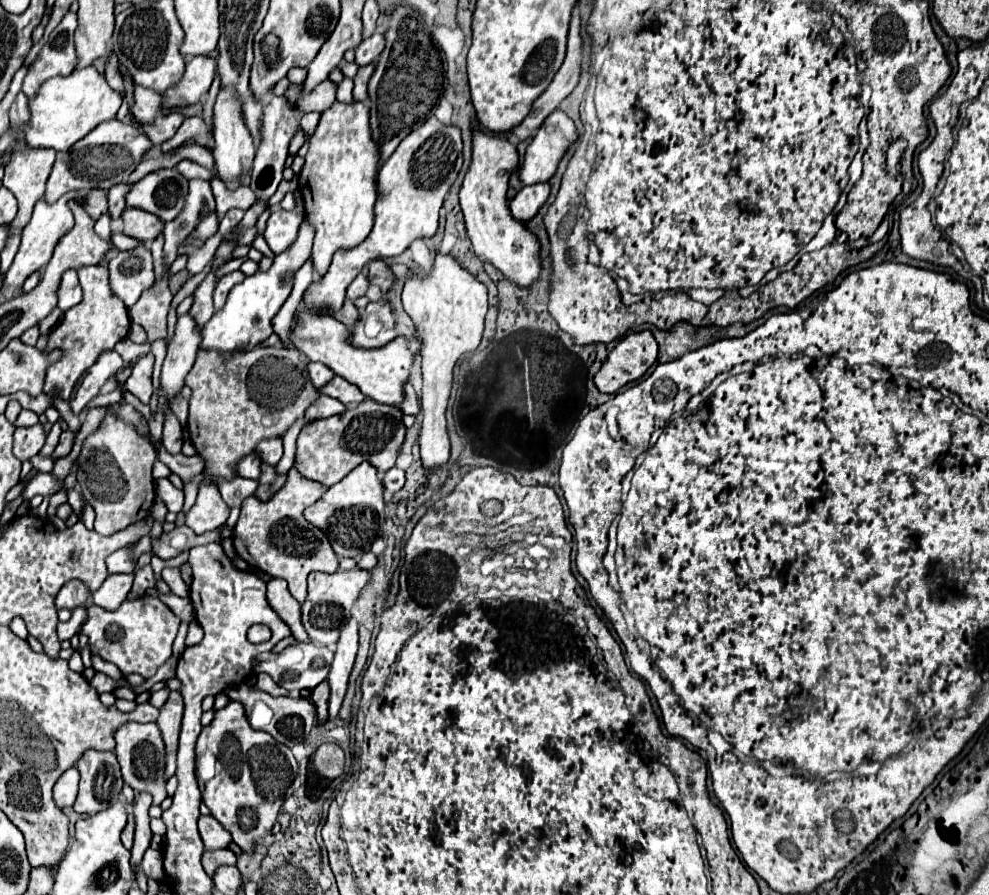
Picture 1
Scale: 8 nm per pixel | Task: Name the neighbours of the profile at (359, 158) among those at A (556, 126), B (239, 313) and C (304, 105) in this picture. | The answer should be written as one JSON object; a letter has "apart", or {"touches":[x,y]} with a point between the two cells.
{"A":"apart","B":{"touches":[313,237]},"C":{"touches":[328,107]}}

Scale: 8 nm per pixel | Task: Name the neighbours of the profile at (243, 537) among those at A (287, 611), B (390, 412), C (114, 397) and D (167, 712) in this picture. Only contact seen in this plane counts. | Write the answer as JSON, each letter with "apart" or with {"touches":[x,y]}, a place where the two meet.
{"A":{"touches":[287,588]},"B":{"touches":[309,477]},"C":"apart","D":"apart"}

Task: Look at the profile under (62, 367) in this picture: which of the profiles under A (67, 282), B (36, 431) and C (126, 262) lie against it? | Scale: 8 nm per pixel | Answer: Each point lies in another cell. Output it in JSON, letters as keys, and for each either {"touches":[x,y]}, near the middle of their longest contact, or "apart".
{"A":{"touches":[81,292]},"B":"apart","C":{"touches":[112,290]}}

